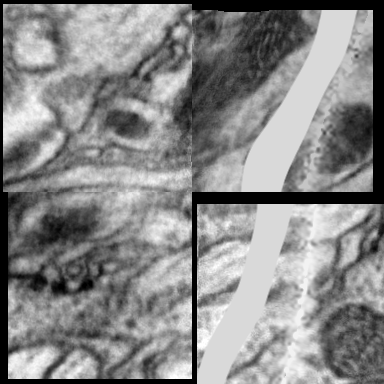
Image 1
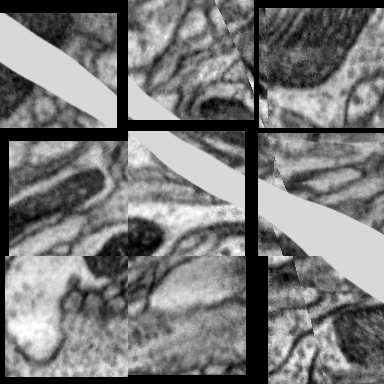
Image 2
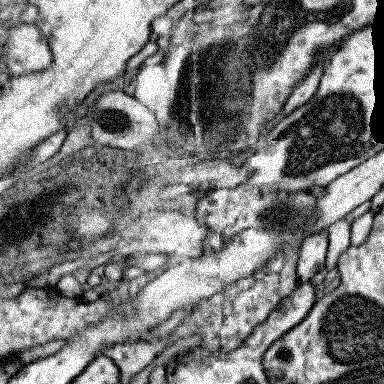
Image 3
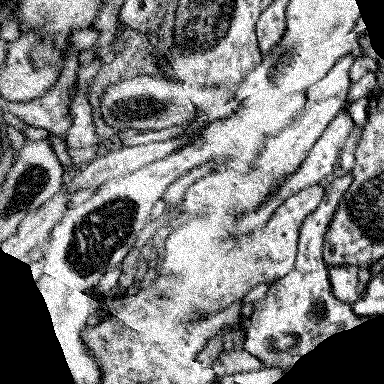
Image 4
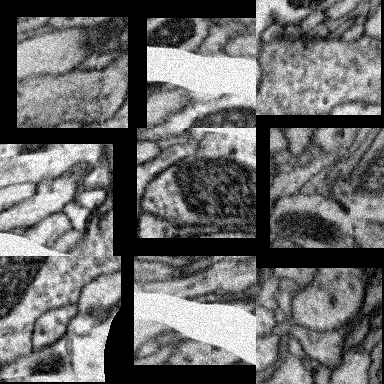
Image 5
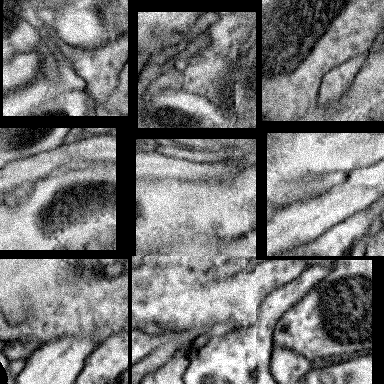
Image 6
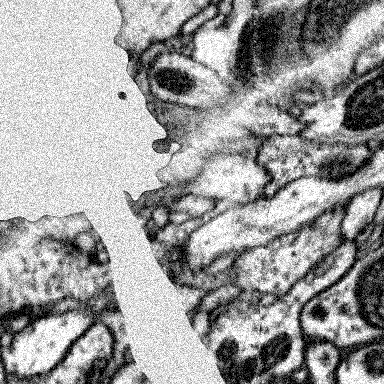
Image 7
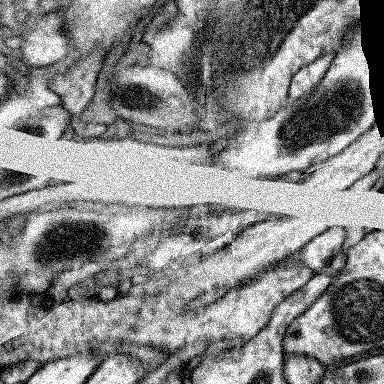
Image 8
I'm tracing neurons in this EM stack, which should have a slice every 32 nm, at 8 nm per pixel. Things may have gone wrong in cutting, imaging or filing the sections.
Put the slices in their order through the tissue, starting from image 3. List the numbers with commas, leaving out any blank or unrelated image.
3, 7, 1, 8, 6, 4, 5, 2

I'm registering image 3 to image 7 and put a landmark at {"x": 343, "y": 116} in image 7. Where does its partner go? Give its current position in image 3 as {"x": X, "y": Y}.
{"x": 284, "y": 162}

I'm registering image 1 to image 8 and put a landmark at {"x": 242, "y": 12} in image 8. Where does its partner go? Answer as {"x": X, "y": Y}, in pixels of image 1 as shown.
{"x": 229, "y": 56}

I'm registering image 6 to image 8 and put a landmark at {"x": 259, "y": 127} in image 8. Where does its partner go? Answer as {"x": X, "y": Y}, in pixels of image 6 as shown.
{"x": 292, "y": 138}

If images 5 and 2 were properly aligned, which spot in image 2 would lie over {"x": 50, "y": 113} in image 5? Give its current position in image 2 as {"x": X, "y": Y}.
{"x": 198, "y": 352}

